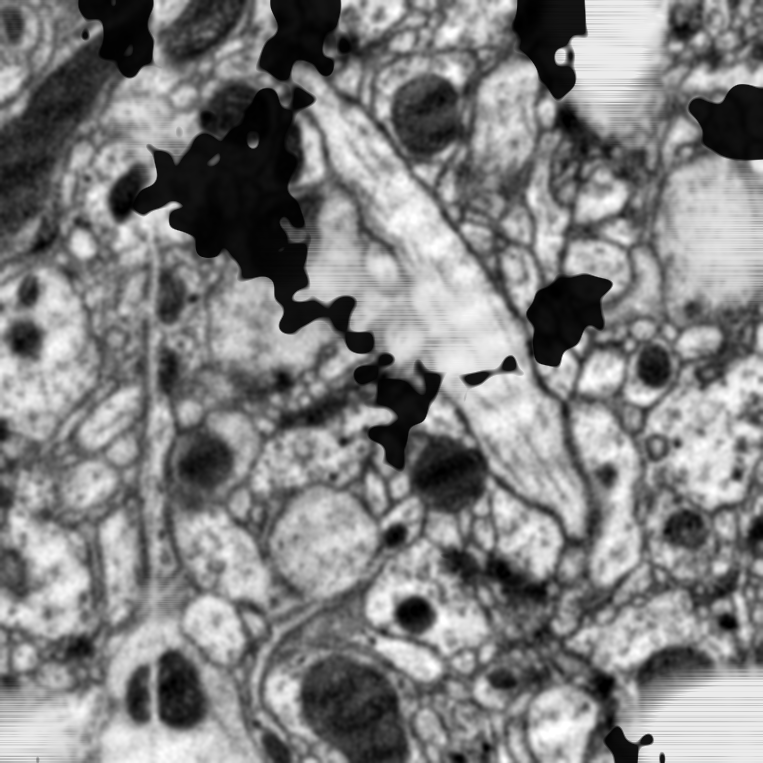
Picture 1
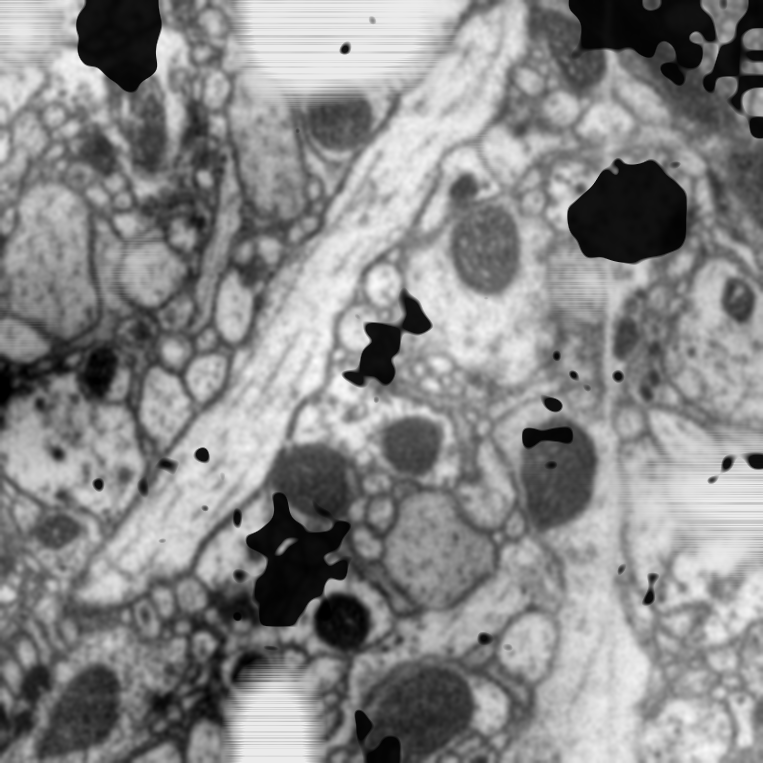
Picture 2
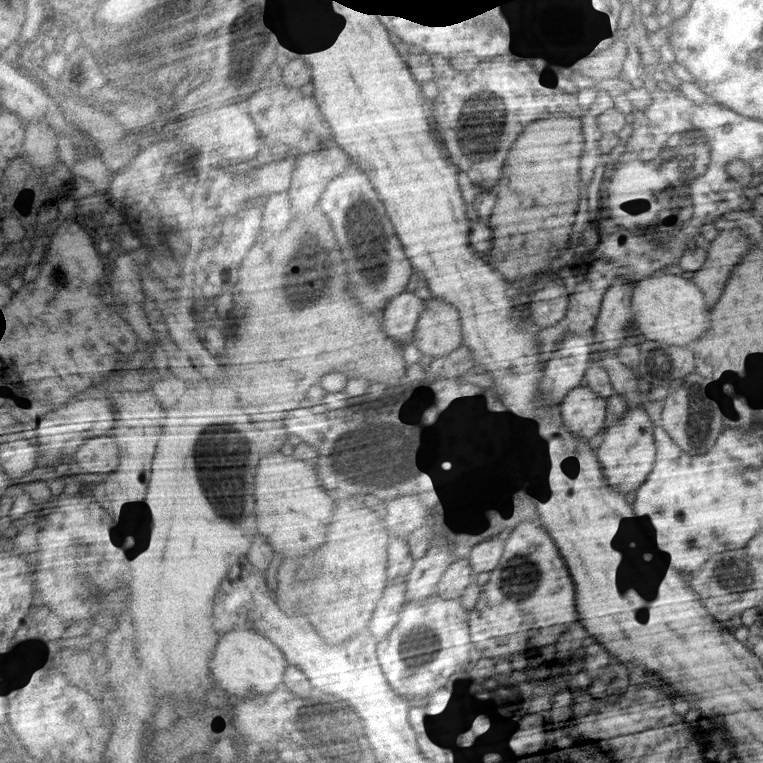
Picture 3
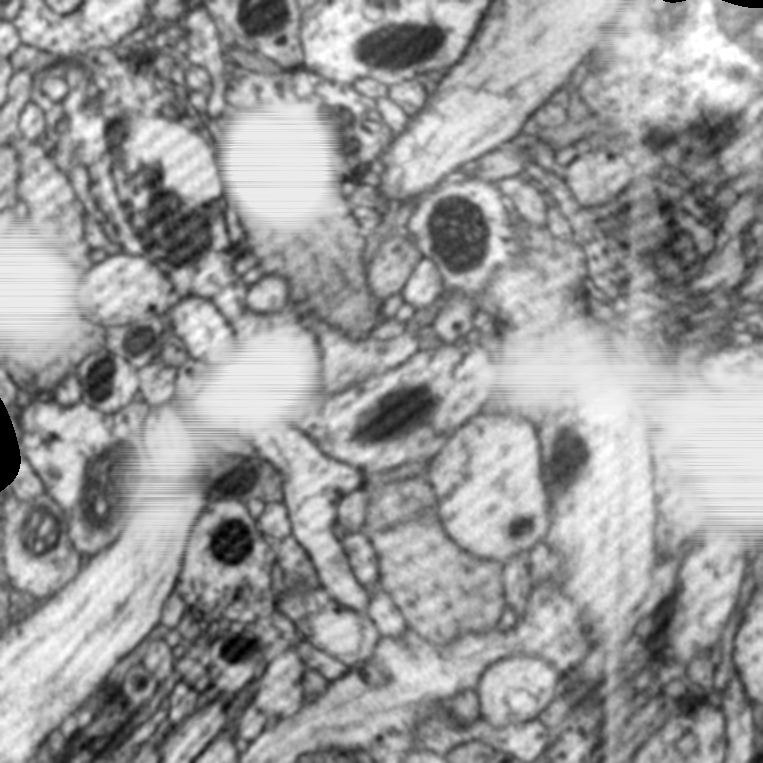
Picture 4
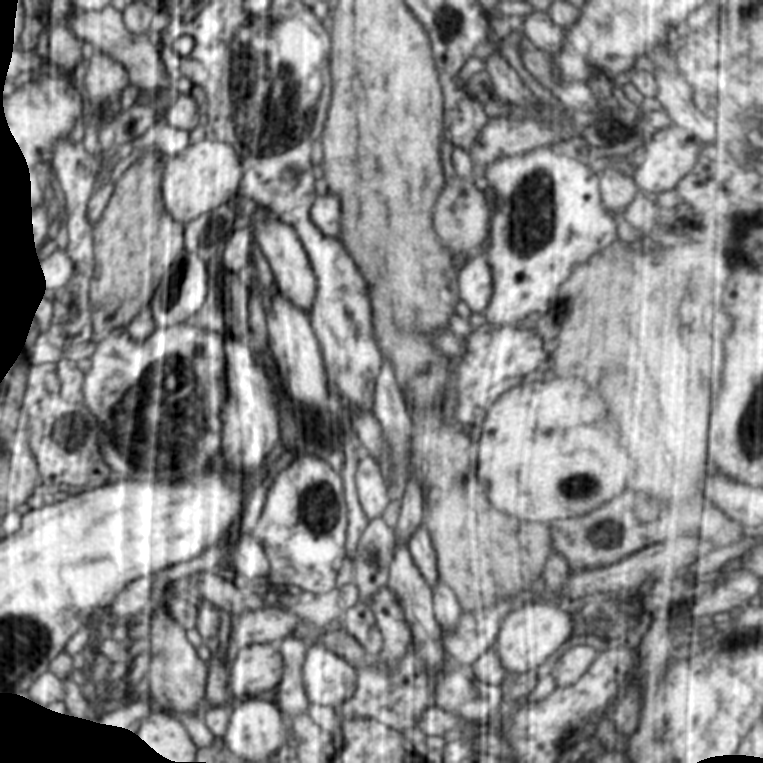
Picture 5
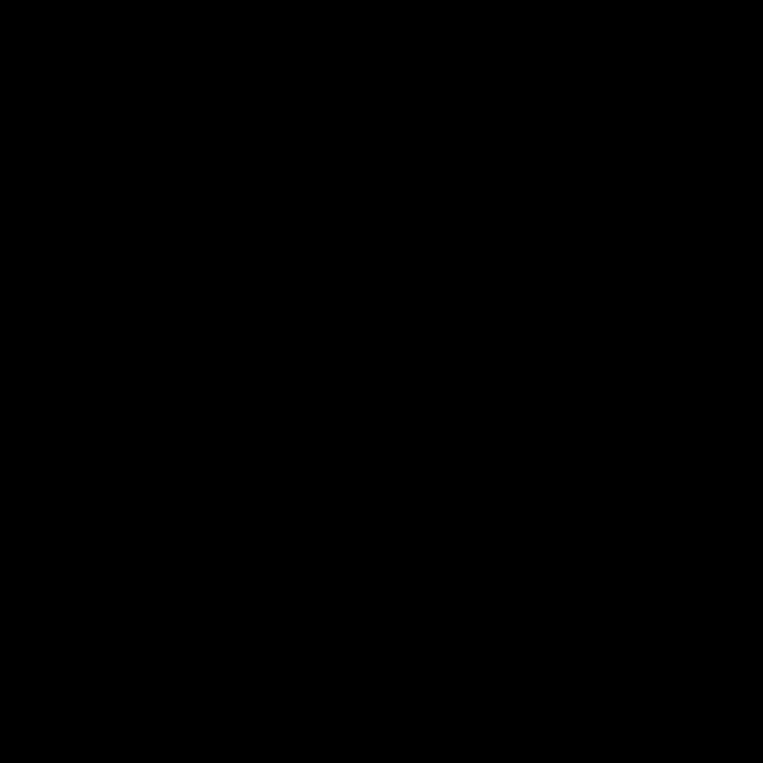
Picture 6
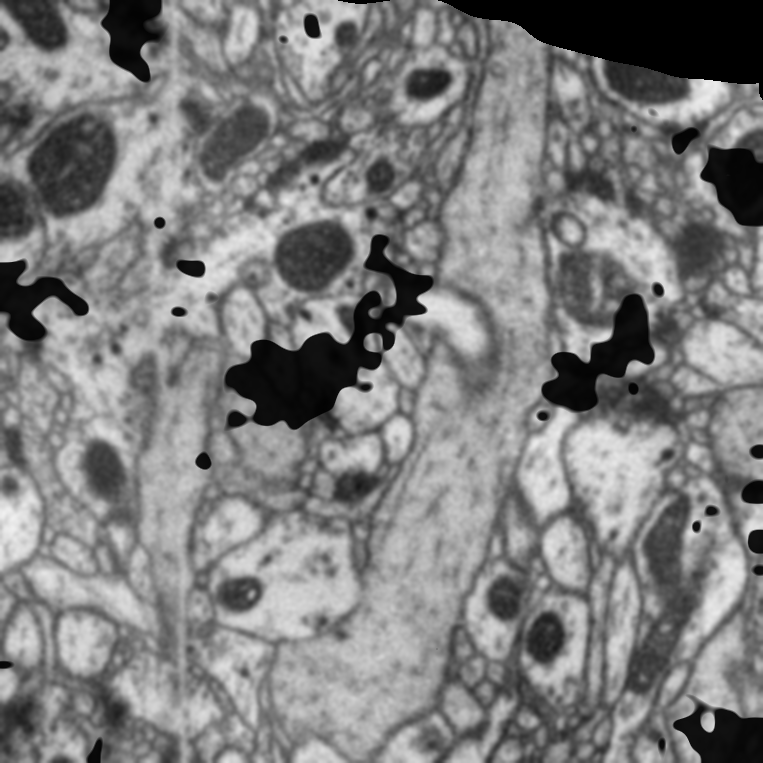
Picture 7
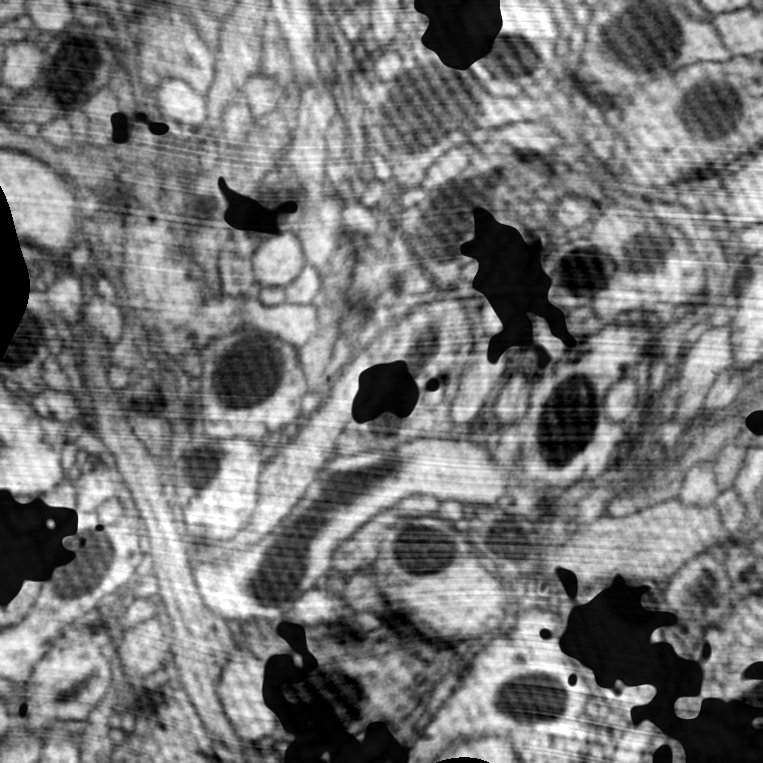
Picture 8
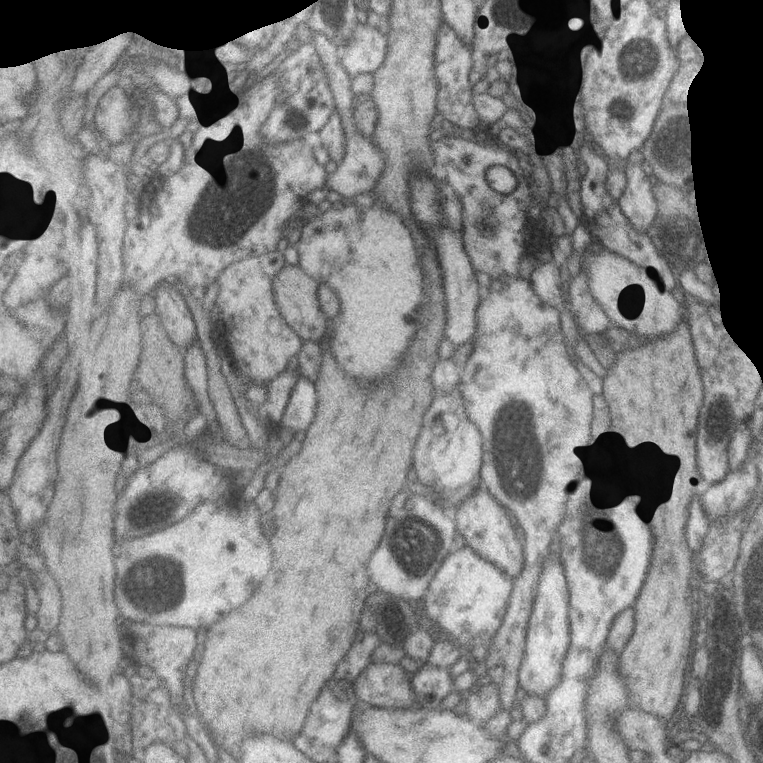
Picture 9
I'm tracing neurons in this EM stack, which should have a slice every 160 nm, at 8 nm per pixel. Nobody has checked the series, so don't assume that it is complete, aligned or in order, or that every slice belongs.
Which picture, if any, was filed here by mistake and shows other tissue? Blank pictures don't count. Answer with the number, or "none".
8

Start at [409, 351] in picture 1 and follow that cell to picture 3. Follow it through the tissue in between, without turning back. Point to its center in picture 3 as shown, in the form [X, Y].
[439, 336]

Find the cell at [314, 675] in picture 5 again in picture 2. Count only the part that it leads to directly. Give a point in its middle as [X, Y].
[319, 675]

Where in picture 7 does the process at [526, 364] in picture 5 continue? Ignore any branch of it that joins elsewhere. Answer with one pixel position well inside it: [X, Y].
[356, 460]

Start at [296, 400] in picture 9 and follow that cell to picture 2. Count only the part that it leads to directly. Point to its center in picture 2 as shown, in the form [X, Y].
[381, 283]

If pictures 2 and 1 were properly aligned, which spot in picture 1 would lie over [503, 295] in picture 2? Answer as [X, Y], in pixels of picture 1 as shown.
[259, 295]

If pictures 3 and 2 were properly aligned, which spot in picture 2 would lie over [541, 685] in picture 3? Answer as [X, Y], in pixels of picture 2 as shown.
[207, 654]

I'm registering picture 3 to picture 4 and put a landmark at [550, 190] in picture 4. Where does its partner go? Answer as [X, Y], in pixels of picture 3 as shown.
[284, 186]

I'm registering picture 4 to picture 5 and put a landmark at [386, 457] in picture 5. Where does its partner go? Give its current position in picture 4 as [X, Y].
[304, 497]

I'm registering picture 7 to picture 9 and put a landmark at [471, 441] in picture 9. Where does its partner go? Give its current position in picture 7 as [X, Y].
[562, 488]

